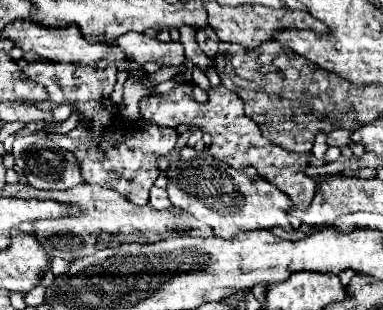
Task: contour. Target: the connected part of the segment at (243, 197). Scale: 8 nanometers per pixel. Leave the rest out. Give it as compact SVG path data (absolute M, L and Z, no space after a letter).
M184 147L180 151L180 165L168 167L164 177L168 179L168 199L174 207L192 213L200 223L210 225L216 237L230 237L238 231L246 229L268 229L270 227L270 211L292 209L288 197L272 187L266 179L262 179L254 167L234 169L222 161L214 159L198 159L194 147Z

